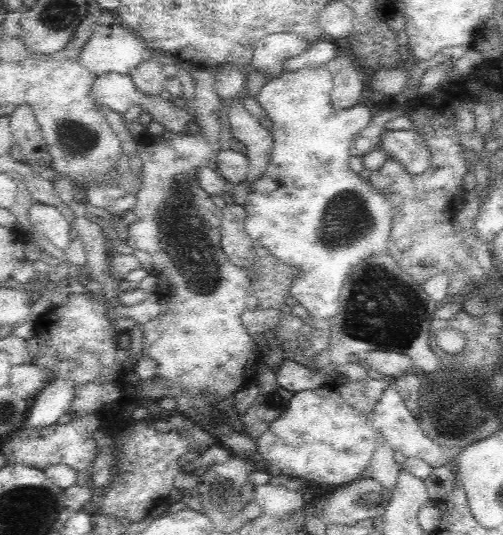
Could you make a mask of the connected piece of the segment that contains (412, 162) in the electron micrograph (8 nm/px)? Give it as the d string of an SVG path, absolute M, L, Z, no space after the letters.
M388 130L382 135L380 148L412 175L425 173L430 165L428 145L416 131Z

